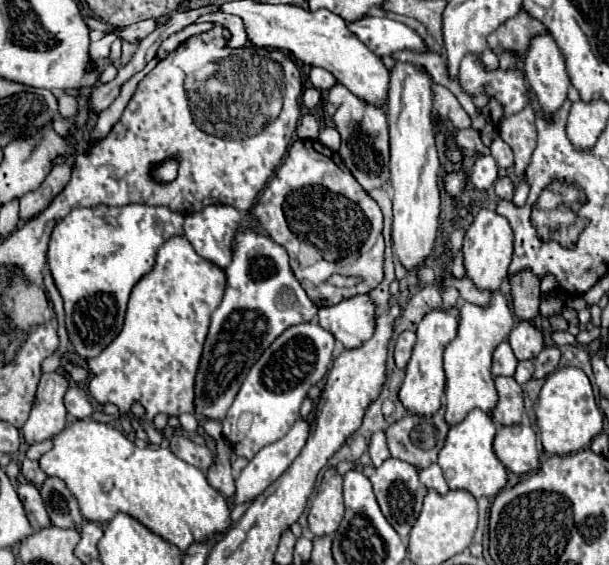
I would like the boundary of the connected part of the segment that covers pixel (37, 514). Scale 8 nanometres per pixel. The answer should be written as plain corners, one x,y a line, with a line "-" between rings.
20,483
20,487
16,489
24,509
26,509
26,515
28,515
28,521
34,529
42,529
42,527
48,527
50,525
50,517
46,515
46,509
44,509
44,503
42,503
42,497
38,493
38,489
32,485
32,483

